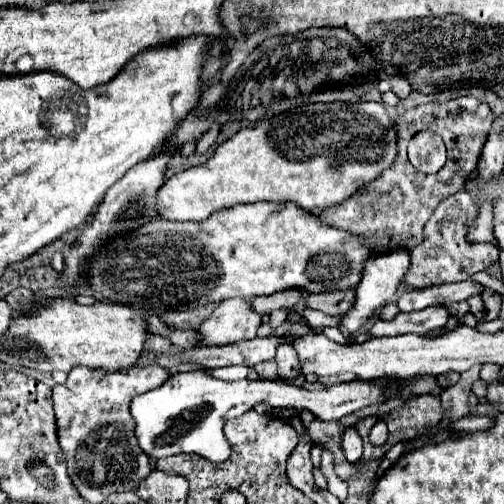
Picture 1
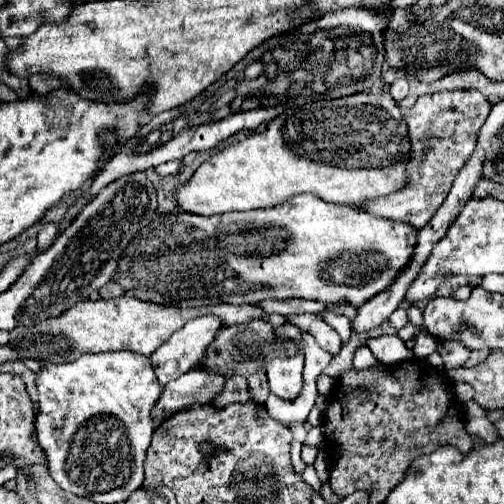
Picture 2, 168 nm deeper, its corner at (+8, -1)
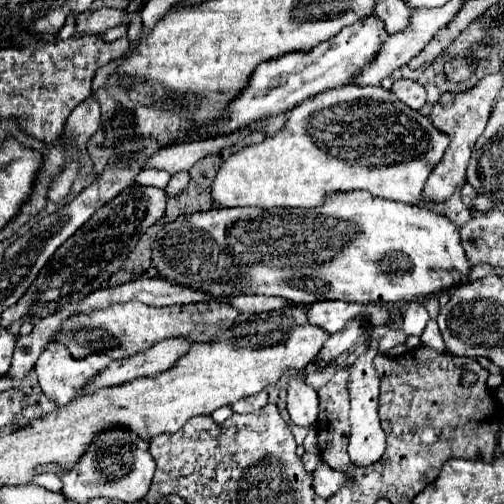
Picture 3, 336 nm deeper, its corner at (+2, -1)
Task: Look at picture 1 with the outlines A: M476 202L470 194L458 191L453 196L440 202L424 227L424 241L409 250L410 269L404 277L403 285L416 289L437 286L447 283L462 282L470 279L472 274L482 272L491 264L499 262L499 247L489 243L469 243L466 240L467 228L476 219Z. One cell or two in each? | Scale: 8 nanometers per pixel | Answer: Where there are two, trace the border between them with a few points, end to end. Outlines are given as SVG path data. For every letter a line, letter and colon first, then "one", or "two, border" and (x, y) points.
A: one

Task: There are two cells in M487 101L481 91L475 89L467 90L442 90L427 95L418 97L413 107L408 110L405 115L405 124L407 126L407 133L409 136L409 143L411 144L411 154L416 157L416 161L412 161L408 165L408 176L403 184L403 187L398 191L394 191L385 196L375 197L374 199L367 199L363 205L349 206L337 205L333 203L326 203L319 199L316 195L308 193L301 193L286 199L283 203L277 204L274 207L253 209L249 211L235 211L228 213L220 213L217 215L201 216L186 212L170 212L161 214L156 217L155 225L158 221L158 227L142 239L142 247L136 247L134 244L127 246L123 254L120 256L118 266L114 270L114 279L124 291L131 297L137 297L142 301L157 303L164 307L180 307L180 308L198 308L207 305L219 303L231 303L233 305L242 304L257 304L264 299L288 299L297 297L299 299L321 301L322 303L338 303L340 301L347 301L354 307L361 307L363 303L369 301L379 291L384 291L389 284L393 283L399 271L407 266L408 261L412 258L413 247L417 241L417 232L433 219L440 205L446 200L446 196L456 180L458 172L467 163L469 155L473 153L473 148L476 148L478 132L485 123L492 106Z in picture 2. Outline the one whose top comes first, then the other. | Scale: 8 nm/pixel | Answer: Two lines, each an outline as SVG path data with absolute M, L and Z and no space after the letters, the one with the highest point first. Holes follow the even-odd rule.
M475 89L442 90L418 97L405 115L411 154L416 161L408 165L403 187L385 196L367 199L359 209L372 216L405 223L416 232L422 230L446 200L458 172L476 148L478 132L492 109L490 104Z
M301 193L286 199L283 203L274 207L253 209L249 211L235 211L220 213L217 215L201 216L186 212L170 212L156 217L155 225L158 227L142 239L142 247L134 244L127 246L120 256L118 266L114 270L114 279L124 291L131 297L137 297L142 301L157 303L164 307L198 308L219 303L231 303L233 305L257 304L264 299L288 299L297 297L299 299L321 301L322 303L338 303L347 301L354 307L361 307L363 303L369 301L379 291L384 291L389 284L393 283L399 271L407 266L412 258L413 247L417 241L416 230L401 222L389 221L389 219L372 216L362 212L357 206L337 205L326 203L316 195Z

